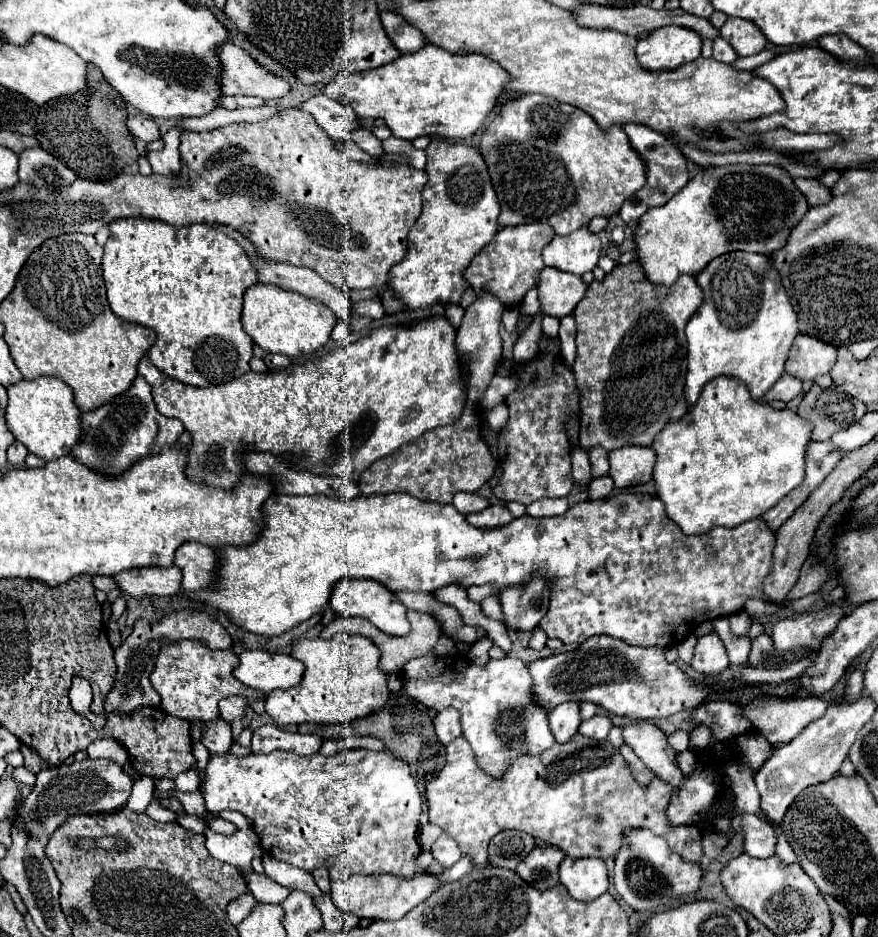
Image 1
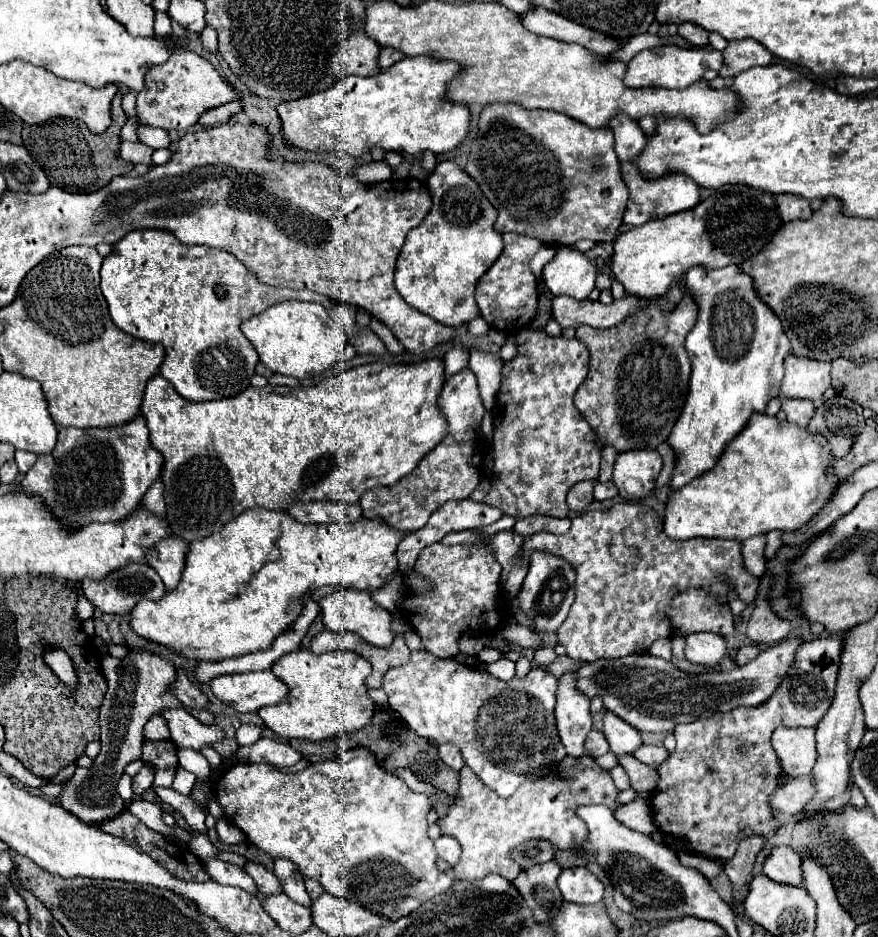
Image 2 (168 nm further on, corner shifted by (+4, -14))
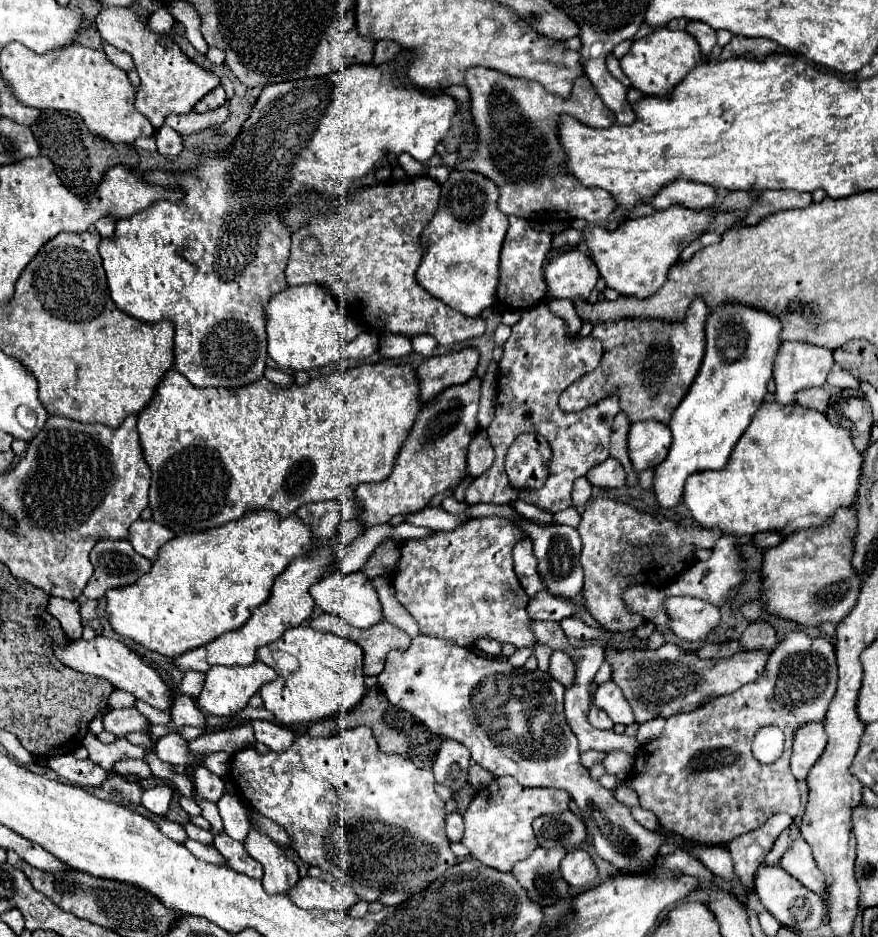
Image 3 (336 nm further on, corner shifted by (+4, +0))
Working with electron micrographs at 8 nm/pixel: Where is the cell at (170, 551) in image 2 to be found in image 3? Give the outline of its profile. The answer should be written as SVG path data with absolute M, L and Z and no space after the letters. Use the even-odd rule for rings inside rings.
M136 520L128 532L128 542L132 544L132 548L148 560L154 560L160 546L170 538L174 538L174 534L166 530L166 526L158 526L152 520Z

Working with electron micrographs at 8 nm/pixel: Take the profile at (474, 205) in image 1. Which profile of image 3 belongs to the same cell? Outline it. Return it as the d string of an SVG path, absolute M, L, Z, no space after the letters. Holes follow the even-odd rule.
M452 170L450 178L442 184L440 208L426 226L426 230L422 232L422 244L426 248L426 254L416 272L420 286L424 286L424 290L428 290L444 304L466 316L480 316L482 310L492 306L496 300L500 250L504 234L508 230L508 216L498 210L498 198L500 198L498 186L488 178L484 178L482 174L470 170Z

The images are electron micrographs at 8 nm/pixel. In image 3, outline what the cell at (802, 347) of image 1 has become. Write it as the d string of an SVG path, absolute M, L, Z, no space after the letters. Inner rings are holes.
M782 342L774 360L774 382L776 382L776 402L786 410L796 406L796 394L806 388L822 386L832 368L832 352L828 348L818 348L802 342Z

